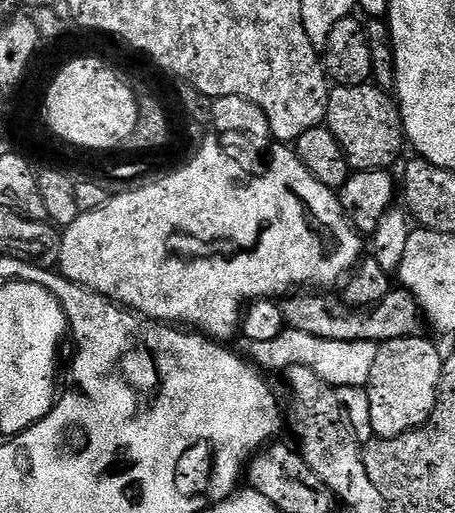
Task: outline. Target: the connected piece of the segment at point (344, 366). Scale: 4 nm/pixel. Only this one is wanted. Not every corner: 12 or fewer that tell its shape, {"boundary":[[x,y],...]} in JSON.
{"boundary":[[308,332],[246,342],[263,372],[312,368],[335,388],[365,387],[379,343]]}

